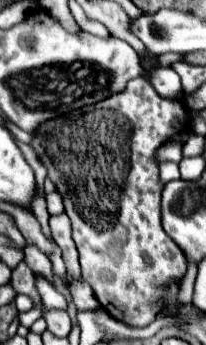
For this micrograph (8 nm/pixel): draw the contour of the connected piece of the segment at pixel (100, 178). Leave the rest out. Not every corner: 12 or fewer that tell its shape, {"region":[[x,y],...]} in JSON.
{"region":[[143,79],[41,125],[83,279],[155,321],[185,255],[155,151],[187,127]]}

